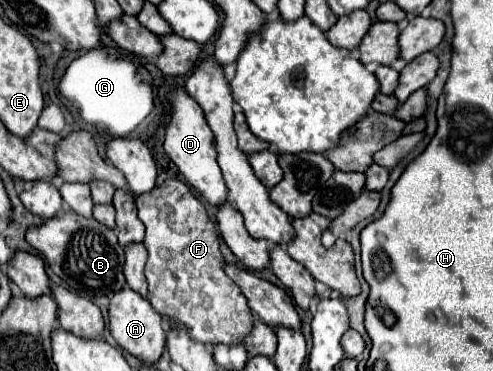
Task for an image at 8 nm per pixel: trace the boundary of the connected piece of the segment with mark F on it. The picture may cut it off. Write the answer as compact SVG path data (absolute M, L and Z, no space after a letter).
M167 179L153 193L137 195L135 203L139 209L139 219L147 227L143 241L149 251L145 277L149 281L153 309L163 317L171 319L171 323L185 325L189 335L199 343L243 343L243 337L251 331L255 313L249 309L235 283L231 283L231 279L223 273L225 259L219 251L219 237L201 201L195 199L195 195L183 181Z

